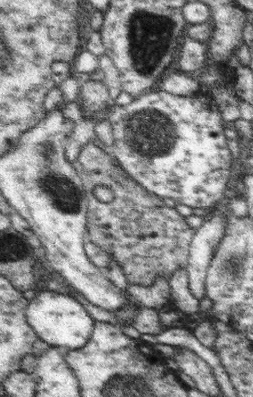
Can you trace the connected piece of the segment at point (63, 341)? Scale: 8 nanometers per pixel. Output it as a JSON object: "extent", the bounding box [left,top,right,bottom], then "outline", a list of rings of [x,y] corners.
{"extent":[25,291,96,351],"outline":[[[56,291],[41,292],[35,298],[31,298],[25,316],[39,339],[47,342],[49,347],[61,348],[65,351],[83,348],[91,338],[96,323],[74,296]]]}

